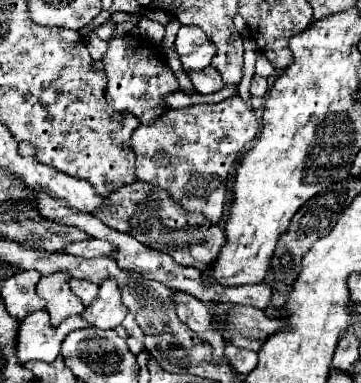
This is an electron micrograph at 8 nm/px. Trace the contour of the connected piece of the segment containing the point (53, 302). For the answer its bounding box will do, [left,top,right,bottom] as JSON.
[36,272,84,328]

